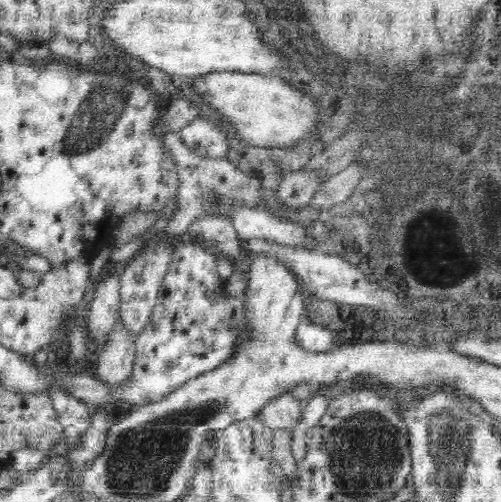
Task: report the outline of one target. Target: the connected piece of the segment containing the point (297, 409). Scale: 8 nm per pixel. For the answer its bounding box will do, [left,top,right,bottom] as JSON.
[255,392,304,430]

